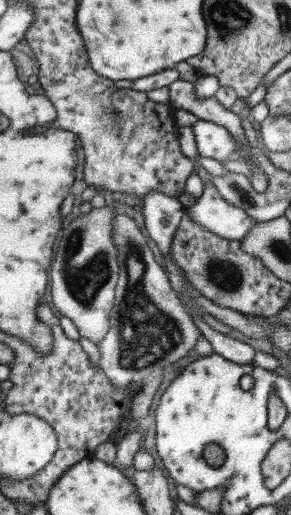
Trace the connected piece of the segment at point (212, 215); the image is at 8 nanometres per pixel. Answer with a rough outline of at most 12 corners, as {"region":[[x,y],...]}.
{"region":[[213,181],[188,208],[196,223],[241,240],[262,221],[226,201]]}

